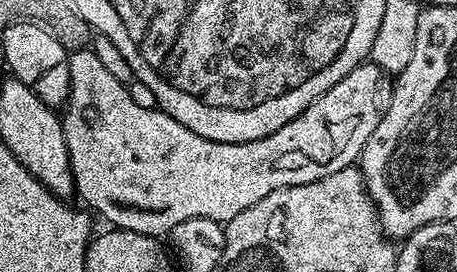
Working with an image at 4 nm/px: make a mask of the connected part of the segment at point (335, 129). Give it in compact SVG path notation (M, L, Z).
M92 48L72 51L69 56L69 71L71 72L71 88L60 119L67 140L67 152L71 160L76 197L78 199L81 197L86 202L86 204L84 203L86 207L94 206L110 222L108 223L110 227L154 236L168 235L175 228L175 224L183 224L183 220L191 220L192 218L206 218L224 224L235 216L239 216L239 212L243 212L243 208L251 208L251 204L259 204L259 200L263 200L263 196L267 196L279 188L323 180L323 176L331 176L331 172L339 172L343 168L354 165L360 159L367 140L371 140L371 132L375 132L375 128L379 128L379 120L383 120L387 108L391 108L395 81L394 75L387 73L383 68L379 68L374 62L366 60L351 72L347 72L347 76L343 76L343 80L339 80L339 84L327 88L327 92L323 92L323 96L316 98L304 112L295 116L295 120L283 124L283 128L279 128L279 132L271 132L271 136L263 136L259 140L251 140L243 144L227 144L226 142L207 140L203 136L191 132L191 128L183 128L183 124L179 124L179 120L175 120L164 110L136 102L129 95L130 87L126 83L115 80L115 76L111 76L111 72L107 72L107 67L99 61L99 56L95 56Z

